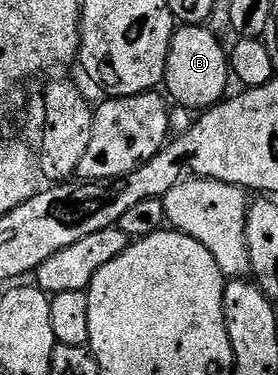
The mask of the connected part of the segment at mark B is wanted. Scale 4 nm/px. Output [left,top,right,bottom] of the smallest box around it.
[163,25,231,113]

